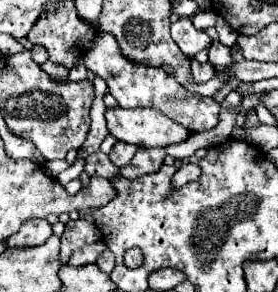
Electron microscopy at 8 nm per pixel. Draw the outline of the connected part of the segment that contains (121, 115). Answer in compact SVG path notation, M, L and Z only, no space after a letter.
M107 108L105 112L109 132L139 148L167 148L171 144L185 142L191 134L183 126L177 126L161 112L153 108Z

